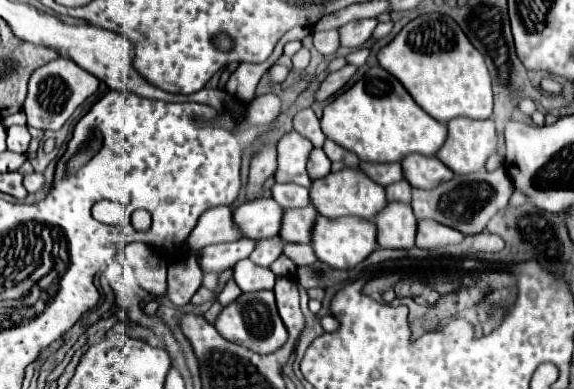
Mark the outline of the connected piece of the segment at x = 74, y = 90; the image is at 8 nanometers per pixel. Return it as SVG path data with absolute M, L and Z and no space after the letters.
M57 57L55 61L39 67L29 79L29 93L27 93L27 99L25 99L25 105L23 105L23 111L27 115L27 125L43 129L43 131L61 129L65 125L65 121L73 115L73 111L89 95L93 95L97 91L97 87L99 87L97 77L93 77L91 73L81 69L71 59Z

